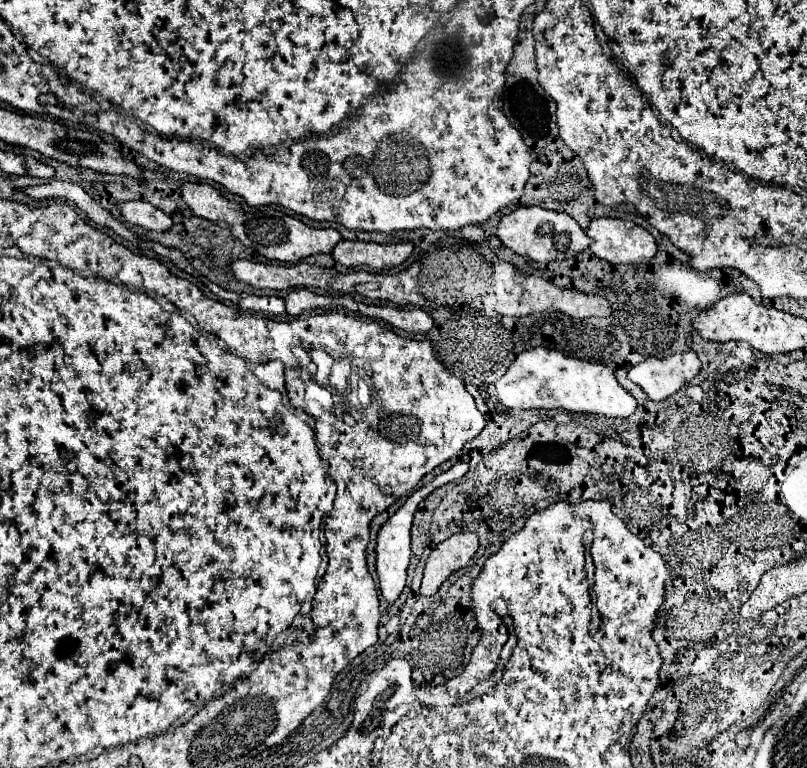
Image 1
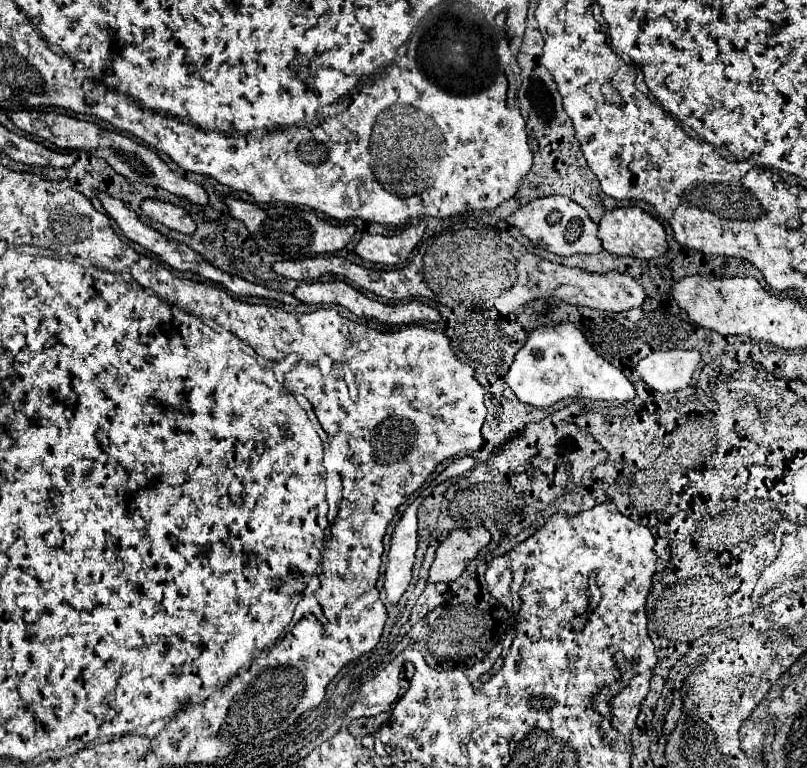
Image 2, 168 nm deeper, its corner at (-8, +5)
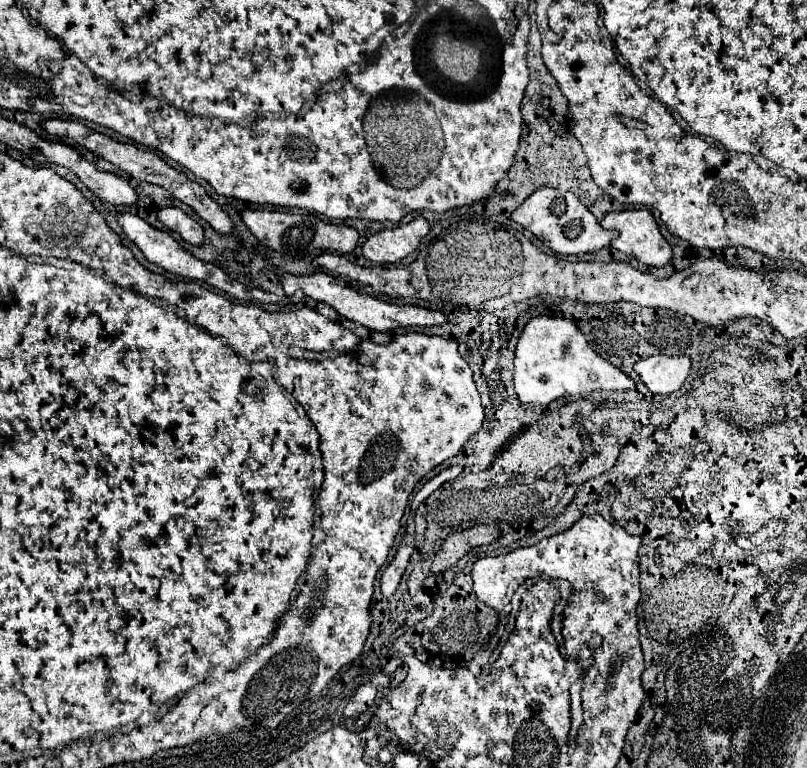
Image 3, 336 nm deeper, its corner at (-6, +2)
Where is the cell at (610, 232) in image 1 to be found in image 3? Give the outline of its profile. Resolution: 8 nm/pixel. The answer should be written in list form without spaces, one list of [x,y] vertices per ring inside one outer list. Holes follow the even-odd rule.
[[[642,208],[642,210],[620,210],[620,212],[608,212],[604,216],[604,220],[600,222],[602,228],[606,230],[618,230],[618,238],[610,242],[612,248],[624,252],[630,258],[636,258],[638,262],[646,264],[646,266],[664,266],[670,262],[672,258],[672,248],[670,244],[664,240],[664,236],[660,234],[660,226],[656,224],[654,216],[650,210]]]

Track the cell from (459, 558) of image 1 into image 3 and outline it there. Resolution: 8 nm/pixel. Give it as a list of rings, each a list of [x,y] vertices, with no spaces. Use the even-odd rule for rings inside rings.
[[[474,526],[448,536],[432,562],[432,574],[434,576],[444,574],[448,568],[456,566],[456,562],[464,558],[472,548],[482,544],[492,544],[498,536],[500,530],[496,526]]]

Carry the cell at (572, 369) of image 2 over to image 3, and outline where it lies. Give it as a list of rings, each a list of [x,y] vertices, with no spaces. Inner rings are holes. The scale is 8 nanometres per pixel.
[[[536,316],[522,330],[518,346],[516,346],[514,386],[516,386],[516,394],[518,394],[520,402],[548,406],[552,400],[562,398],[566,394],[588,394],[594,390],[630,390],[636,384],[622,370],[618,370],[616,366],[612,366],[610,362],[600,358],[592,348],[588,348],[584,334],[578,330],[578,326],[572,320],[556,318],[556,316]]]

